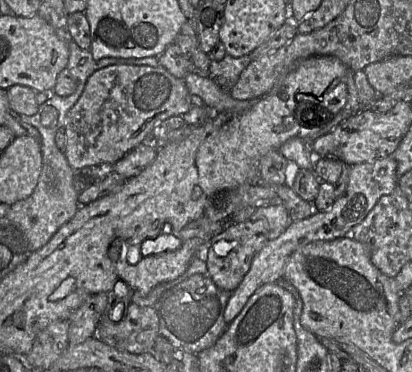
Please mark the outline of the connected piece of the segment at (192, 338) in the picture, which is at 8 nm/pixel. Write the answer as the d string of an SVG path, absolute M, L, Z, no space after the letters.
M194 273L188 276L184 281L167 290L153 306L159 317L160 334L174 347L197 355L213 346L225 332L228 324L224 320L224 311L230 296L231 292L218 288L208 273Z

